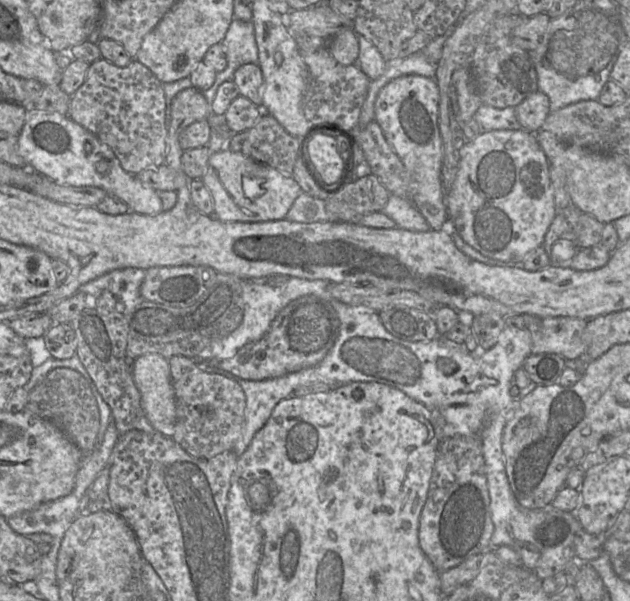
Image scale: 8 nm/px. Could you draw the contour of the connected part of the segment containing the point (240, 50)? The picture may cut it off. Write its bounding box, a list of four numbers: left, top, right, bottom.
[203,18,258,106]

